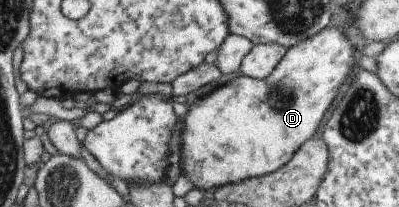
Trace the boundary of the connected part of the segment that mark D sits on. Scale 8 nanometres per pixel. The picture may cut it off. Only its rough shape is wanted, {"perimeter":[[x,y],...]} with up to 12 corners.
{"perimeter":[[332,24],[187,106],[192,188],[282,167],[357,57]]}

